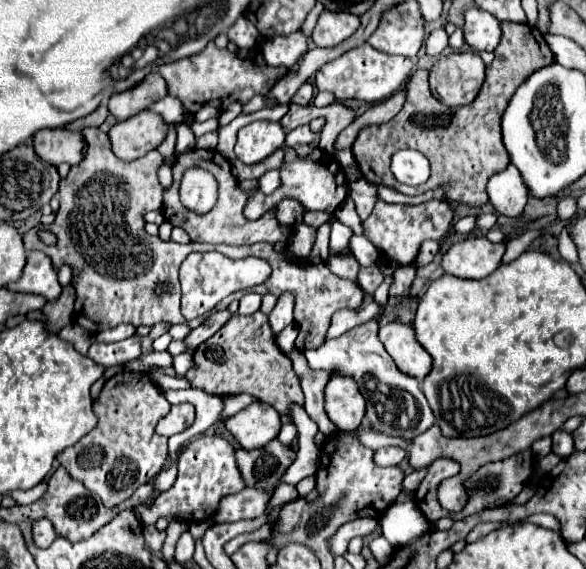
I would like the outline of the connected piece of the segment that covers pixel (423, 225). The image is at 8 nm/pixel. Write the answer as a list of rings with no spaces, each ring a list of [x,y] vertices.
[[[377,201],[373,213],[369,219],[363,221],[365,237],[377,247],[379,259],[383,263],[399,263],[399,265],[411,265],[417,259],[419,247],[425,239],[443,239],[453,223],[453,211],[445,201],[429,201],[423,205],[389,205],[383,201]]]

